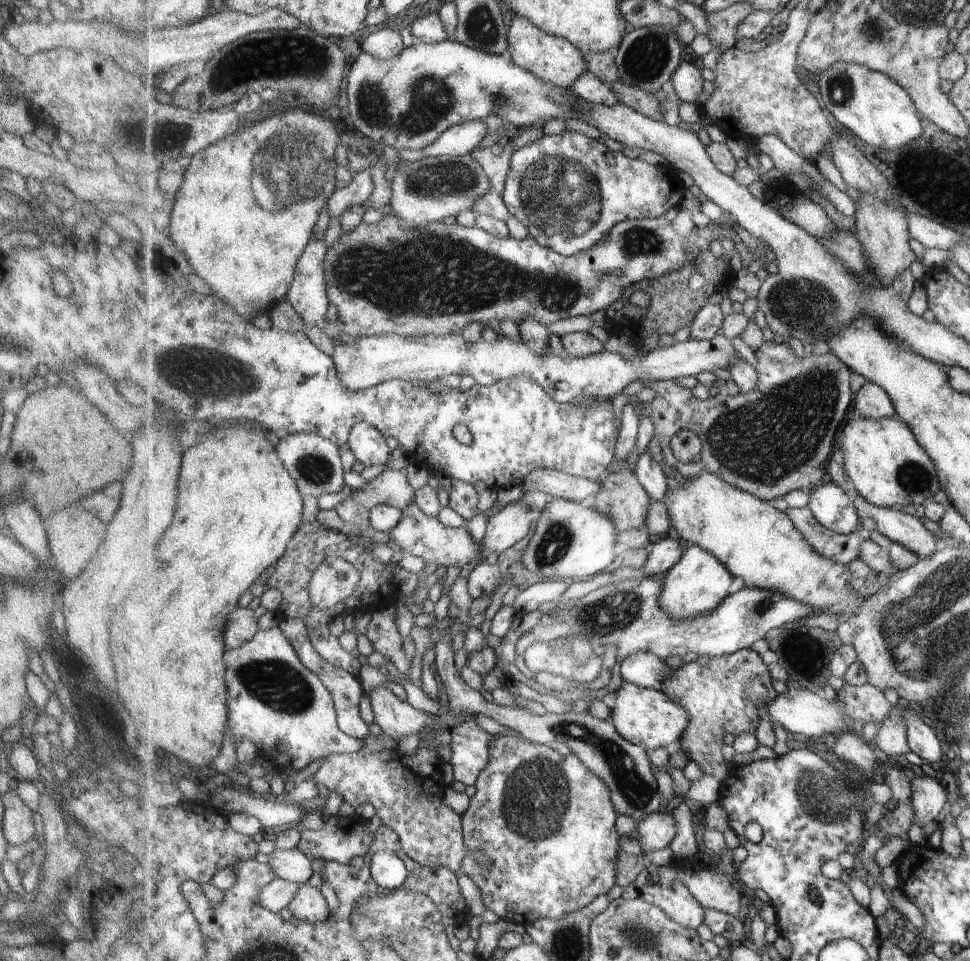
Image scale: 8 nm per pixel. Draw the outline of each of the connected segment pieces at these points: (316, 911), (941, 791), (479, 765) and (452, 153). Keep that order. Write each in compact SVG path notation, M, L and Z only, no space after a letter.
M309 883L300 886L297 896L290 902L288 909L293 916L315 924L315 922L326 921L330 917L327 898Z
M927 775L912 780L911 806L914 812L914 823L919 827L927 822L934 822L947 804L947 790L939 779Z
M468 720L453 727L452 731L453 754L449 763L453 767L454 780L475 785L478 776L489 764L494 735L487 734Z
M485 120L467 121L449 127L432 145L423 149L431 157L447 155L450 157L465 156L480 146L481 141L489 134Z

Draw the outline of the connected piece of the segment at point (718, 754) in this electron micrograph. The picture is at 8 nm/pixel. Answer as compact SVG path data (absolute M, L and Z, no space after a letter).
M741 649L720 657L695 656L695 659L675 670L659 690L684 707L691 717L688 729L680 740L687 758L696 763L703 774L723 782L731 771L723 756L723 746L736 735L754 733L759 719L763 718L758 702L768 704L778 694L773 688L771 666L765 664L753 650Z

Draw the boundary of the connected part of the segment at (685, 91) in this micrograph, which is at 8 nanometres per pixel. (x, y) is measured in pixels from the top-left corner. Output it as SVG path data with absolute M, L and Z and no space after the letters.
M695 59L691 63L683 61L679 68L672 74L672 84L675 87L678 97L683 102L690 102L696 106L697 100L703 94L703 74L702 66Z

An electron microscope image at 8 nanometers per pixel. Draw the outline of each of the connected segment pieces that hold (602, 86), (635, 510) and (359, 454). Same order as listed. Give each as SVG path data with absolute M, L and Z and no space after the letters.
M587 70L573 84L573 90L581 99L593 104L615 106L619 104L619 98L614 88L599 80L591 71Z
M615 459L603 474L603 488L593 504L593 508L608 515L620 531L645 529L648 510L652 503L649 493L636 477L634 468L635 466L632 472L629 472L627 463L621 463Z
M368 422L357 423L349 435L347 442L351 450L364 466L378 466L385 468L391 462L391 448L387 446L386 436Z

